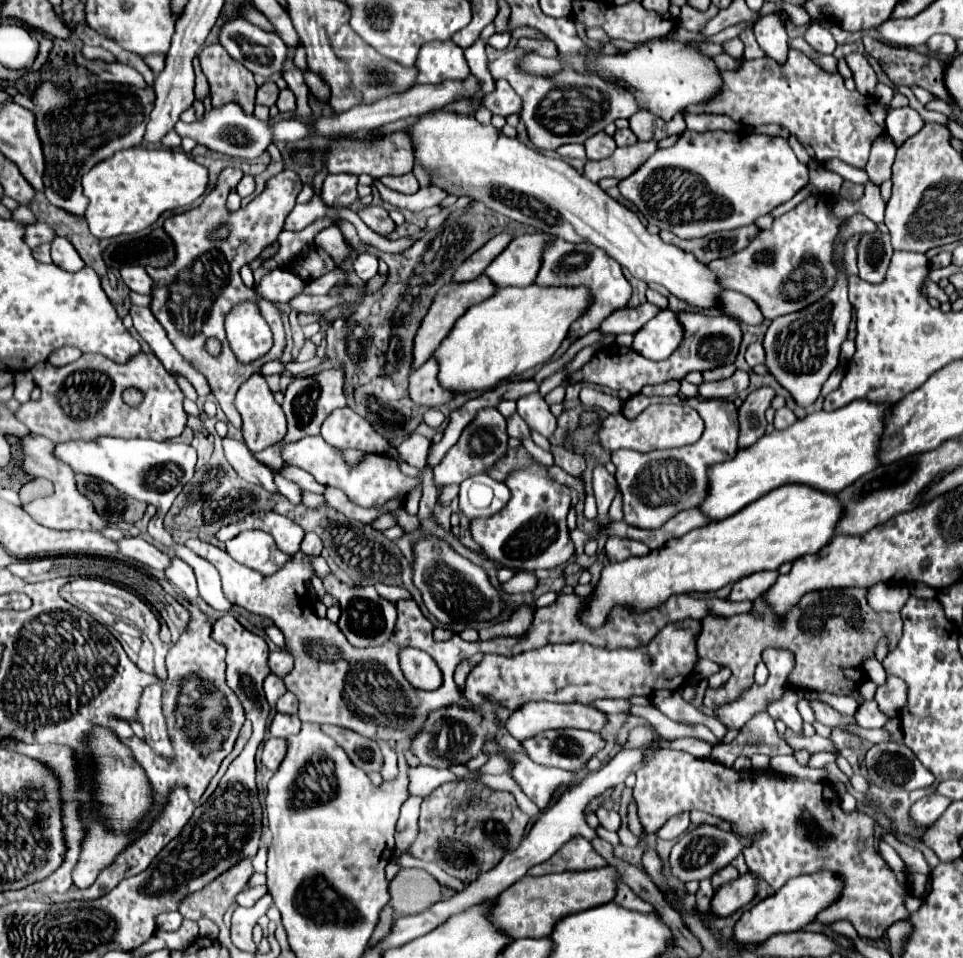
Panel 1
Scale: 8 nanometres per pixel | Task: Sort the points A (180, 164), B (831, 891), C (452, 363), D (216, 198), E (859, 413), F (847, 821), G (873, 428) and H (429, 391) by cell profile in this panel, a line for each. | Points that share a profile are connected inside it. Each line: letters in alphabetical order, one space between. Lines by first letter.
A
B
C
D
E G
F
H

